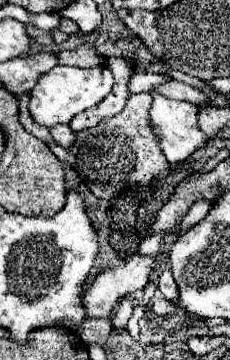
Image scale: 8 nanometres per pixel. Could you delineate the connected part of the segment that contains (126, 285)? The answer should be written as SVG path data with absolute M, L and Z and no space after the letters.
M132 255L124 259L120 267L100 273L92 287L82 295L86 317L108 317L118 299L146 287L152 267L154 255Z

